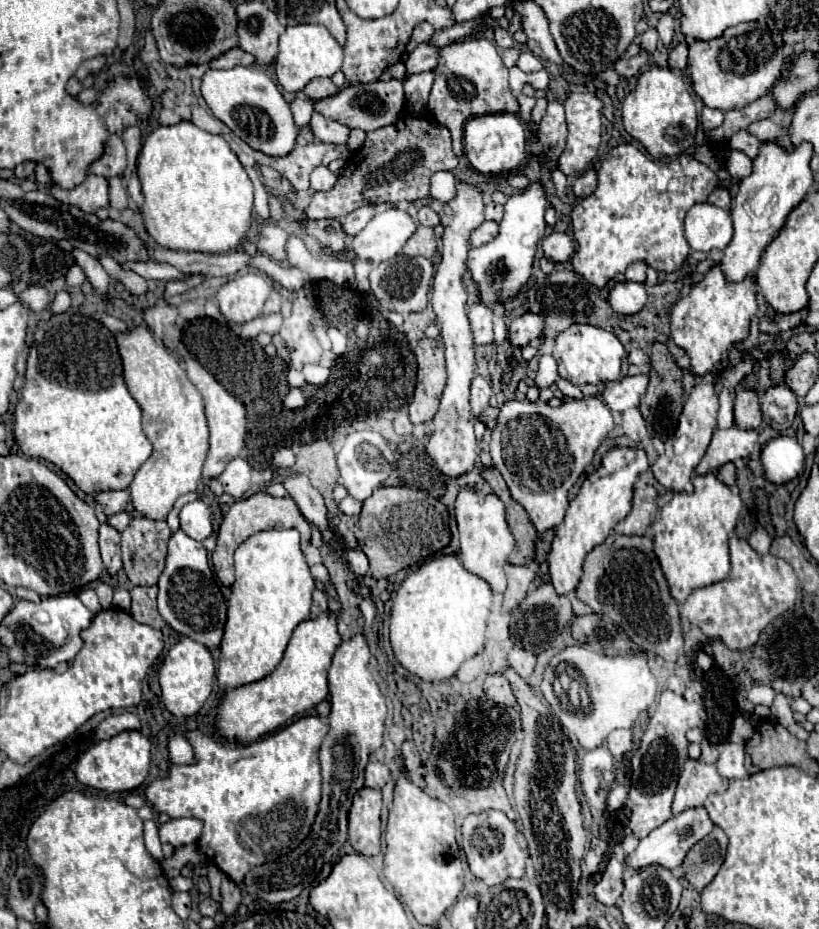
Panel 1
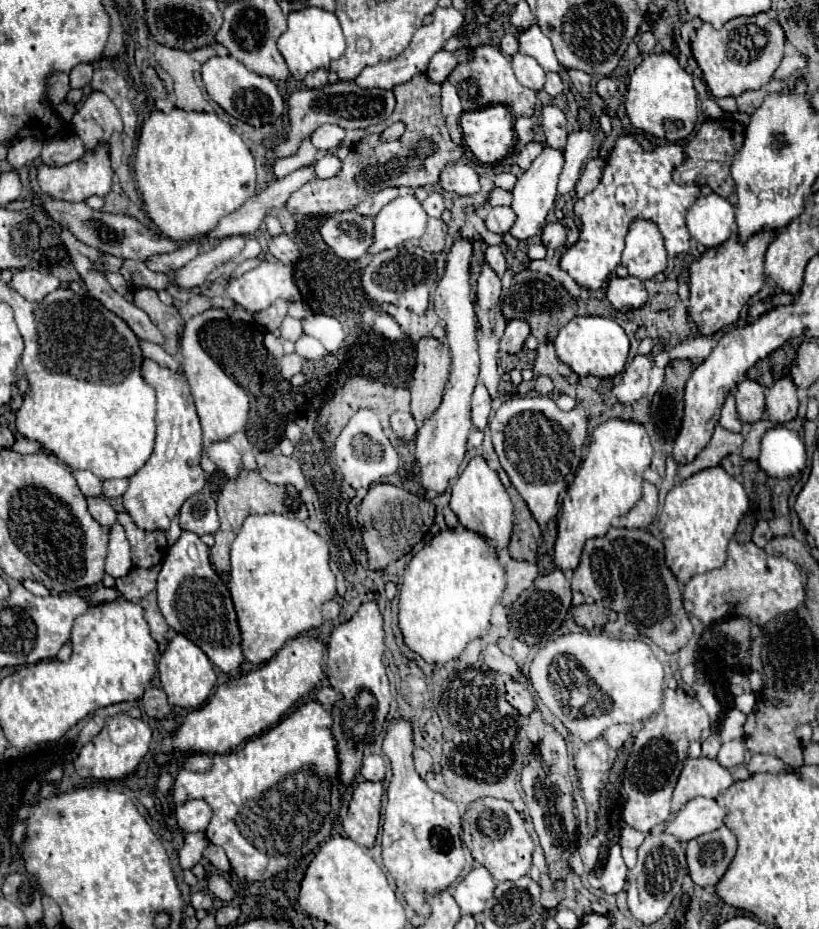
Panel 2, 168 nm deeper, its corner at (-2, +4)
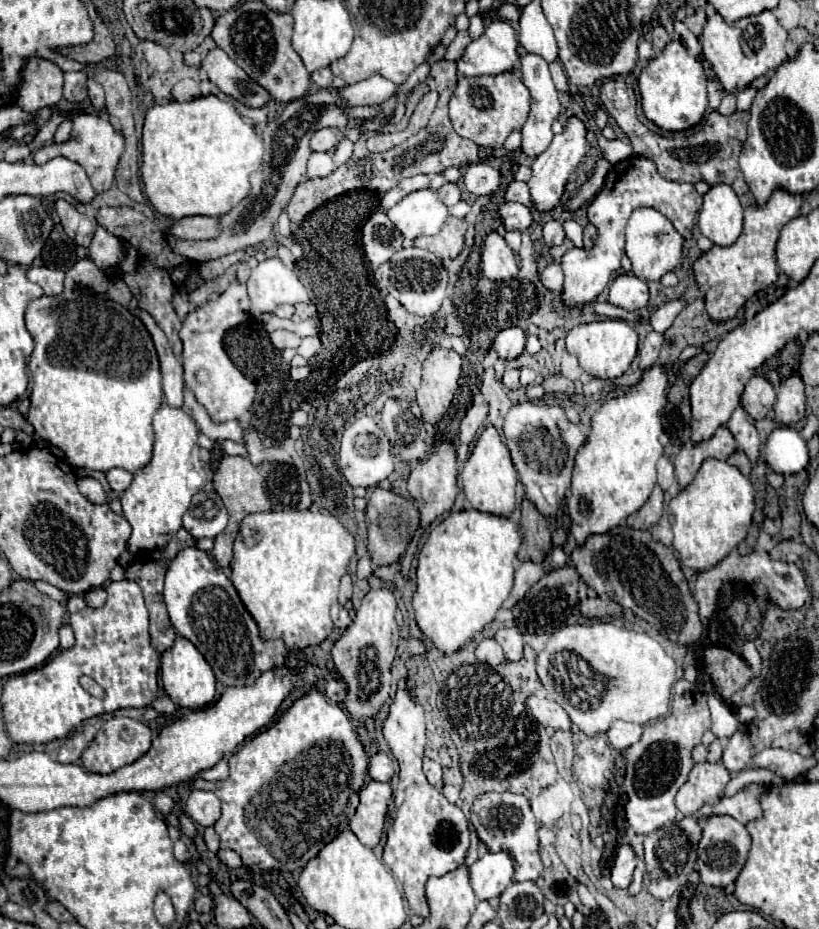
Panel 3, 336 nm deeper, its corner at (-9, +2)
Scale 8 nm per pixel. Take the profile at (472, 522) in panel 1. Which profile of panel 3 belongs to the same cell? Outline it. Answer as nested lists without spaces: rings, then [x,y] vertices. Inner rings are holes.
[[[487,426],[483,430],[481,438],[477,440],[477,444],[473,448],[473,454],[465,462],[461,478],[463,478],[463,492],[465,492],[467,500],[471,502],[471,508],[475,508],[479,512],[511,518],[511,514],[515,512],[517,472],[511,462],[507,446],[503,444],[503,440],[499,438],[499,434],[493,426]]]

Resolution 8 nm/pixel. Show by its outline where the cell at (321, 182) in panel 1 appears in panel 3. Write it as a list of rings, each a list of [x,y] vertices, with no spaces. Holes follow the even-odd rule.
[[[343,138],[343,140],[337,144],[335,152],[333,152],[333,162],[335,162],[335,168],[343,166],[343,164],[351,158],[351,154],[353,154],[353,142],[351,142],[351,140],[347,140],[347,138]]]

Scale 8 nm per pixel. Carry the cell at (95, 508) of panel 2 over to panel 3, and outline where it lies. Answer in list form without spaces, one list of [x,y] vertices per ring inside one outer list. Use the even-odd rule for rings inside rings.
[[[79,478],[77,480],[77,486],[79,486],[79,492],[93,504],[107,504],[107,496],[99,484],[99,480],[95,478]]]

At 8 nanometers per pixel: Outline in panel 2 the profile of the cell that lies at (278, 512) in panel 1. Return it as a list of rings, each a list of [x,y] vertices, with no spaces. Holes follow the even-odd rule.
[[[240,470],[238,478],[226,480],[224,486],[218,492],[218,516],[220,516],[220,530],[214,534],[216,544],[210,548],[210,560],[212,566],[218,572],[228,572],[230,570],[230,544],[234,542],[244,518],[248,514],[292,514],[298,520],[308,518],[308,510],[304,502],[300,500],[300,494],[296,492],[294,486],[276,486],[266,482],[258,472],[252,470]]]

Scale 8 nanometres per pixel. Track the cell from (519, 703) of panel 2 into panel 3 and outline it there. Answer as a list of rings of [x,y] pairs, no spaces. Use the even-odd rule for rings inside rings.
[[[527,696],[525,706],[545,728],[553,728],[553,730],[557,730],[557,728],[569,730],[571,728],[571,720],[569,720],[567,712],[551,698]]]

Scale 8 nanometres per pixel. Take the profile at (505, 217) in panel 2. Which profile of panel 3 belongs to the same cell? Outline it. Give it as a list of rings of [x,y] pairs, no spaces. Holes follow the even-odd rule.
[[[505,202],[499,210],[501,222],[505,226],[505,230],[527,230],[531,226],[531,210],[523,204],[515,204],[515,202]]]

